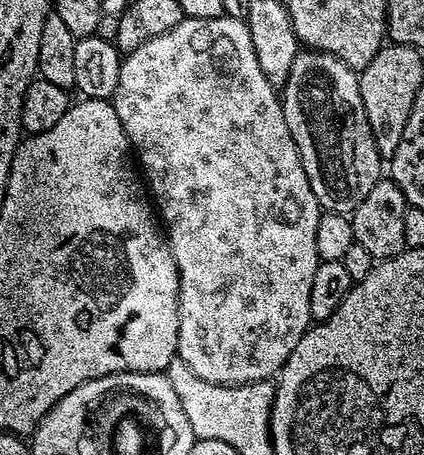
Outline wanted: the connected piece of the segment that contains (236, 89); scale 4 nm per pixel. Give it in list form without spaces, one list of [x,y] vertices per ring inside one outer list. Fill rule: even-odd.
[[[222,17],[219,19],[191,19],[184,18],[179,25],[175,25],[175,29],[167,29],[167,33],[159,33],[159,37],[151,37],[151,41],[143,41],[143,45],[139,45],[139,49],[128,52],[121,60],[121,68],[119,69],[119,85],[115,89],[111,100],[115,113],[119,113],[119,121],[123,125],[123,129],[129,138],[130,148],[135,152],[136,158],[139,160],[140,170],[143,172],[144,182],[147,184],[147,190],[151,196],[152,202],[155,204],[156,210],[159,212],[160,222],[163,224],[164,230],[167,232],[169,247],[173,251],[175,257],[175,265],[179,269],[179,341],[177,342],[177,358],[182,359],[191,369],[191,373],[195,373],[195,377],[203,377],[203,381],[208,383],[224,383],[232,385],[235,383],[260,383],[269,381],[274,378],[284,367],[287,357],[291,357],[291,349],[295,349],[295,345],[299,345],[299,341],[305,336],[305,332],[311,326],[309,314],[311,313],[311,281],[315,277],[315,269],[319,262],[317,250],[315,249],[315,229],[319,225],[323,214],[319,201],[315,197],[315,193],[311,193],[311,181],[307,181],[307,173],[303,169],[303,161],[299,157],[299,149],[295,145],[295,141],[291,137],[291,133],[287,129],[287,121],[285,114],[281,108],[281,100],[279,98],[278,88],[271,85],[265,77],[263,71],[259,69],[259,61],[255,58],[255,45],[251,45],[251,33],[249,27],[245,23],[244,18],[229,19],[230,17]],[[223,299],[223,307],[229,307],[231,313],[239,311],[245,313],[249,307],[249,321],[241,321],[243,317],[239,315],[239,323],[249,325],[249,333],[245,331],[237,331],[237,333],[229,333],[229,317],[219,317],[219,307]]]

